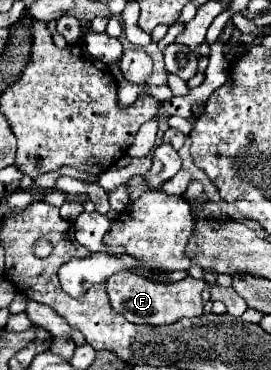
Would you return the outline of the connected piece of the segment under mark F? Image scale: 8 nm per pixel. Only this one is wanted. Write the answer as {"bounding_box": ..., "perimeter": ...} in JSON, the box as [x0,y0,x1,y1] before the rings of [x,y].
{"bounding_box":[106,273,208,325],"perimeter":[[[116,273],[116,277],[110,277],[106,281],[106,291],[110,297],[110,305],[126,317],[130,323],[146,323],[146,325],[168,325],[182,317],[198,317],[204,311],[202,305],[202,291],[208,287],[206,281],[186,277],[182,281],[164,285],[154,283],[146,277],[134,275],[134,273]]]}

